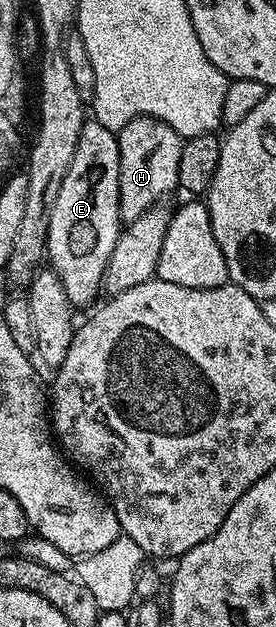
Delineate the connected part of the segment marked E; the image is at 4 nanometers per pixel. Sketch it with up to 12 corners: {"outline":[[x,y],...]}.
{"outline":[[79,132],[48,265],[74,308],[102,293],[122,229],[117,135]]}

